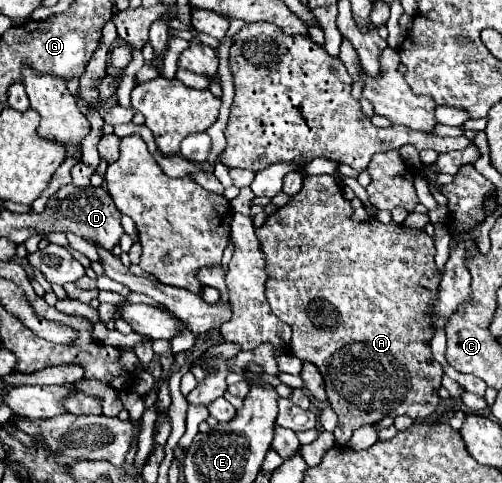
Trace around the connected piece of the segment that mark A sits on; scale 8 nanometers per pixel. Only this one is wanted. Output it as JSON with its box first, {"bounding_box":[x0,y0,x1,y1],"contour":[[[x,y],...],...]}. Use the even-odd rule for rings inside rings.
{"bounding_box":[259,175,443,447],"contour":[[[307,175],[301,191],[297,195],[293,195],[287,205],[283,205],[275,213],[271,213],[265,219],[265,223],[259,227],[259,241],[261,241],[261,247],[267,255],[267,273],[269,273],[269,279],[265,283],[267,301],[273,309],[273,313],[281,321],[291,325],[291,329],[293,329],[293,339],[291,339],[293,355],[303,359],[303,361],[311,361],[313,365],[319,367],[319,371],[325,379],[327,397],[331,401],[331,407],[339,415],[339,425],[333,434],[340,447],[347,447],[347,442],[355,429],[359,429],[363,425],[373,425],[373,423],[381,421],[383,417],[393,417],[395,419],[397,415],[407,415],[413,421],[421,421],[421,419],[429,417],[439,403],[437,391],[441,387],[441,377],[443,377],[443,367],[433,359],[431,349],[429,349],[429,341],[433,337],[433,331],[431,331],[431,325],[429,325],[427,307],[433,303],[433,297],[435,297],[435,291],[437,291],[437,285],[439,285],[439,271],[437,271],[437,265],[435,265],[435,243],[433,243],[433,239],[425,231],[409,229],[409,227],[403,227],[403,225],[397,225],[397,223],[383,225],[381,221],[375,221],[375,223],[353,221],[351,215],[353,215],[353,207],[345,199],[343,189],[337,185],[337,181],[331,175],[319,175],[319,177]]]}

